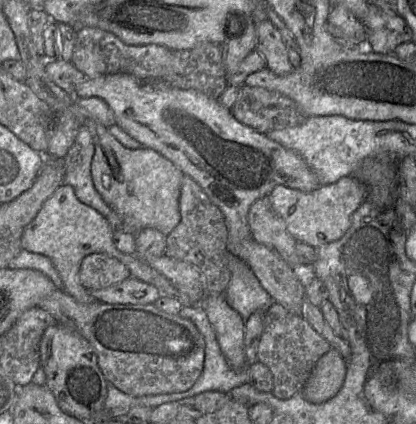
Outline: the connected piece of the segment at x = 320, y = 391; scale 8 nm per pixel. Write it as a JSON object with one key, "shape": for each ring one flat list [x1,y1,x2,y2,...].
{"shape":[[330,348,315,364,302,389,304,398,322,404,333,398,343,386,347,359,335,348]]}

